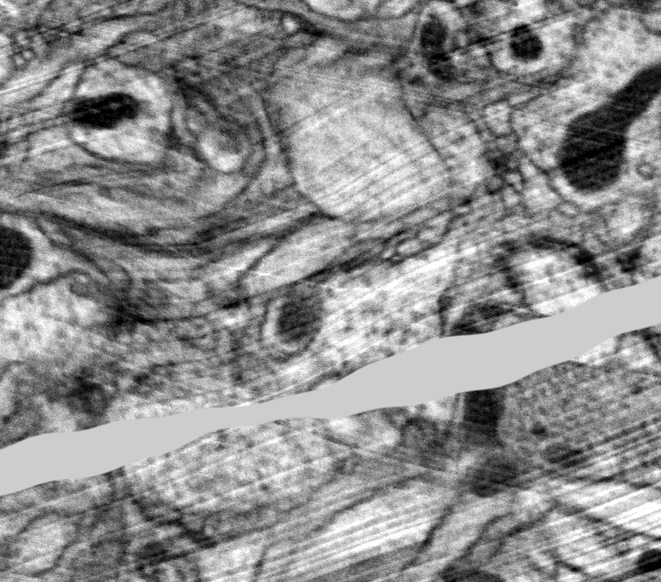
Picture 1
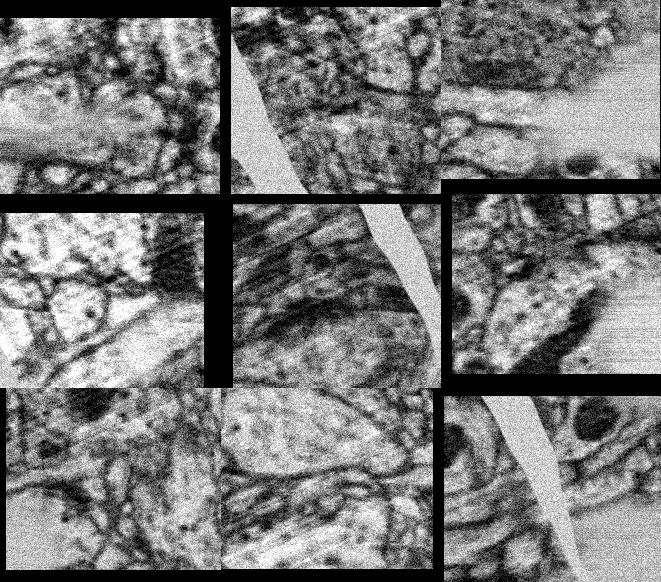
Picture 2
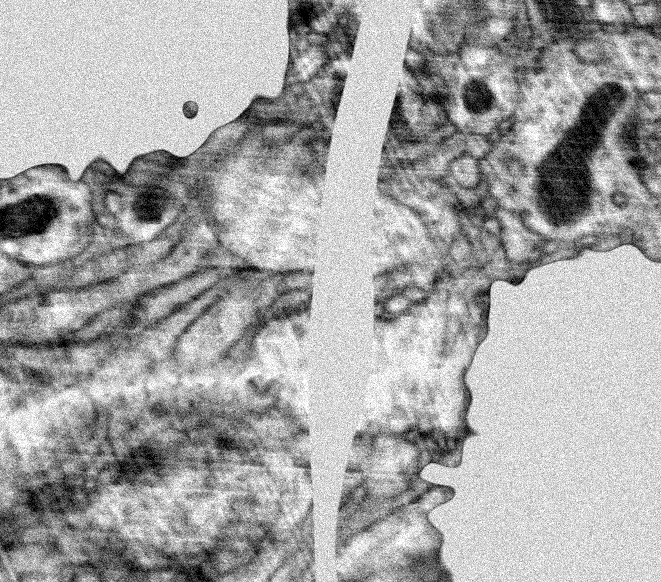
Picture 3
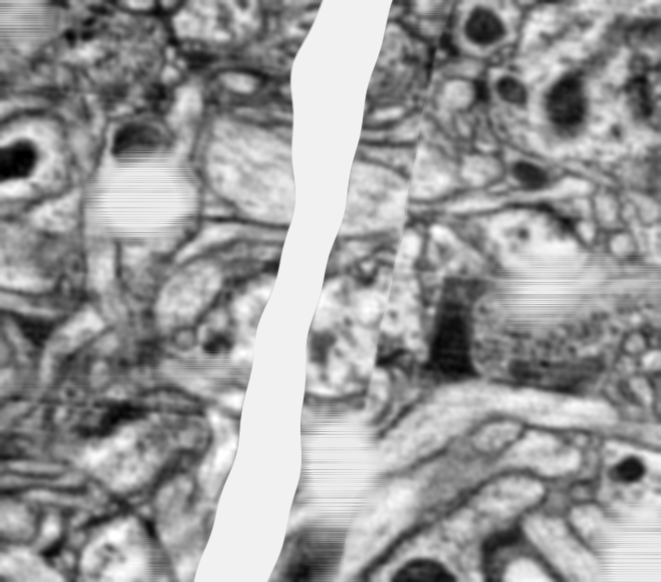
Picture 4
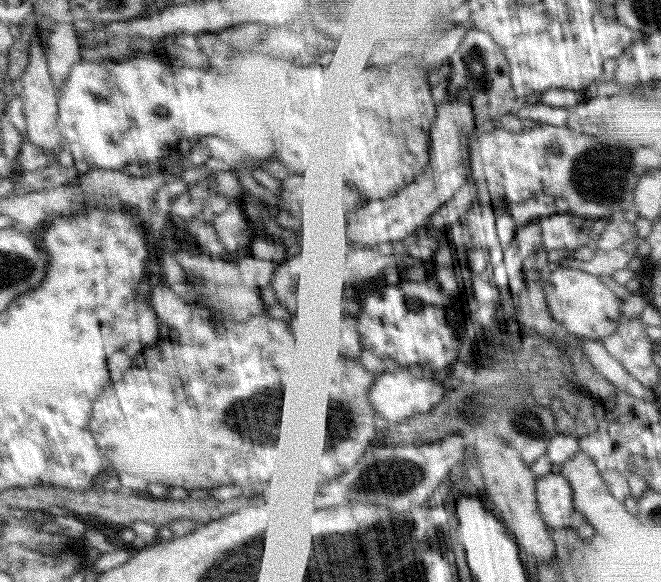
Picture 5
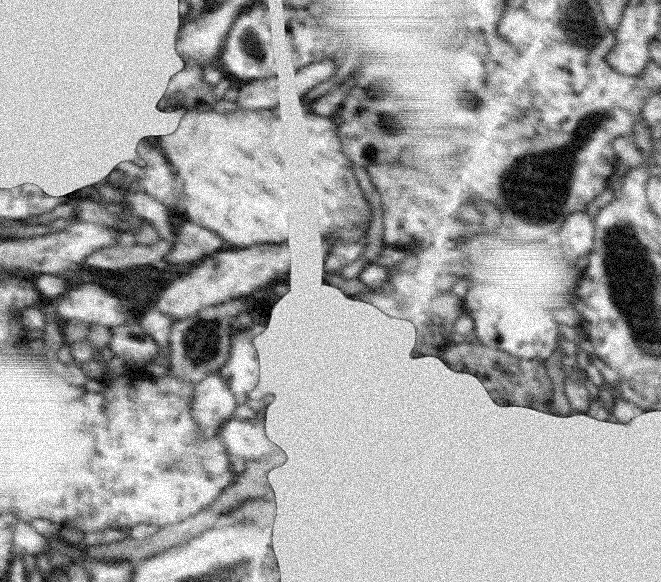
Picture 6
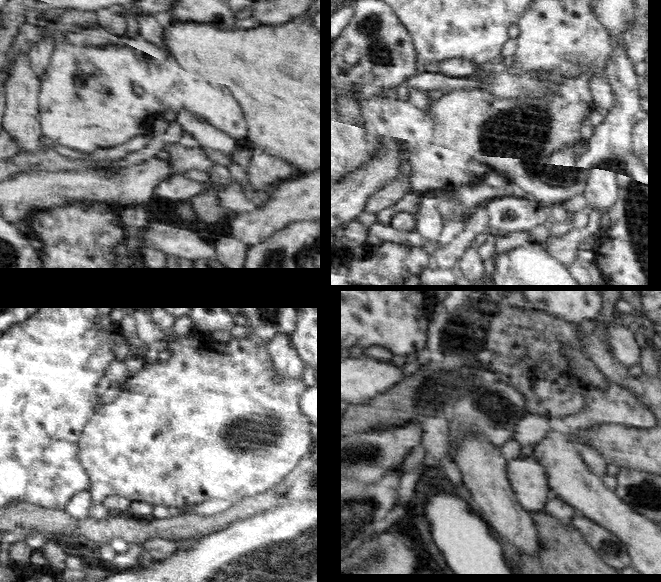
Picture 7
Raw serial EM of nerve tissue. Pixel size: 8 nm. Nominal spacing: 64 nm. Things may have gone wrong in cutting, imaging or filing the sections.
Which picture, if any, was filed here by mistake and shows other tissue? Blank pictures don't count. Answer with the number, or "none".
none

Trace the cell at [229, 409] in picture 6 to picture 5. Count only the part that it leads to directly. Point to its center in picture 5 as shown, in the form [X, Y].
[345, 333]

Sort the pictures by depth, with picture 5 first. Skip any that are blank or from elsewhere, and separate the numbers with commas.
5, 7, 6, 1, 3, 2, 4

